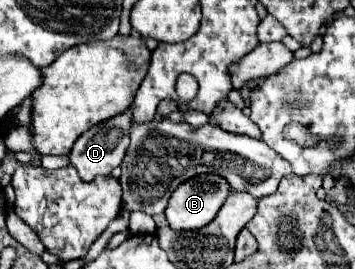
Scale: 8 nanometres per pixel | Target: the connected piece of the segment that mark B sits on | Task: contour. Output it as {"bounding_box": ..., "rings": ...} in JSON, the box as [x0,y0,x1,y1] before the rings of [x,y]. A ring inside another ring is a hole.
{"bounding_box":[165,174,231,230],"rings":[[[201,174],[191,180],[185,180],[171,194],[169,204],[165,208],[165,218],[173,230],[199,230],[199,228],[207,226],[213,220],[213,216],[217,216],[217,212],[225,204],[225,198],[229,196],[229,192],[231,192],[229,182],[217,174]]]}

